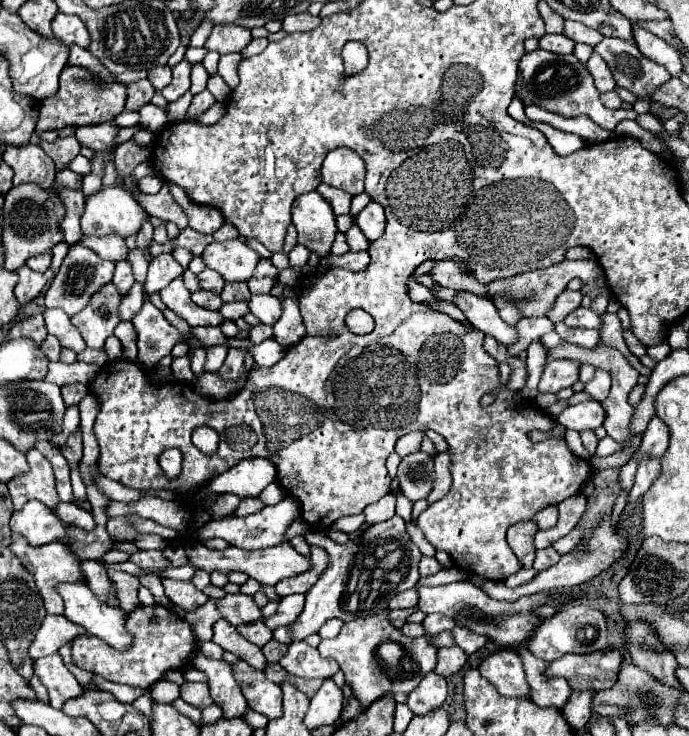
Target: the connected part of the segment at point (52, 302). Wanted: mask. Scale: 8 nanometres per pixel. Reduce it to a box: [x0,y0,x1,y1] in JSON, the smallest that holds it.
[45,246,115,316]

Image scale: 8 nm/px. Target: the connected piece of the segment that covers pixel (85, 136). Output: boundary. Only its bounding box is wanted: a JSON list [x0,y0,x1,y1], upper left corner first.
[75,122,117,150]

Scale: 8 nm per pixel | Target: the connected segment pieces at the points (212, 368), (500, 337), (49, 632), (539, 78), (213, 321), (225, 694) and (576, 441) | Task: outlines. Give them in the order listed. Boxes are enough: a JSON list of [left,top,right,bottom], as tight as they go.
[[205,346,227,372],[457,292,519,346],[29,616,85,660],[515,48,629,132],[159,276,223,328],[195,652,247,716],[565,430,591,460]]

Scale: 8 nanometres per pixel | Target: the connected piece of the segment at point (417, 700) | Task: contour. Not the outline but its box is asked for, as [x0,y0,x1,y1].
[407,672,447,714]

